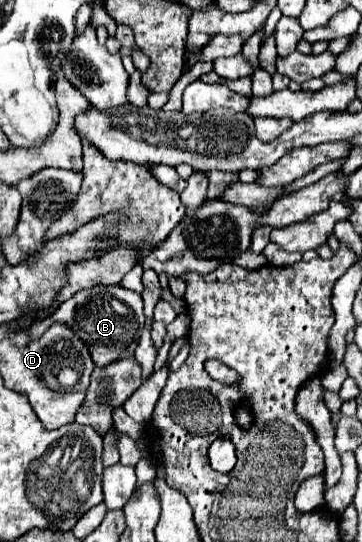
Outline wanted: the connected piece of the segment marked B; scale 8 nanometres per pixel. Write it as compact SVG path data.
M95 286L85 292L81 290L79 294L75 294L67 302L63 302L55 310L55 314L51 314L49 318L39 320L31 328L21 328L21 330L31 332L31 338L39 338L39 334L43 334L55 322L63 322L69 328L73 328L83 338L85 344L89 342L93 362L97 366L107 366L107 364L127 358L135 352L141 330L145 326L143 300L137 292L125 290L121 286Z

